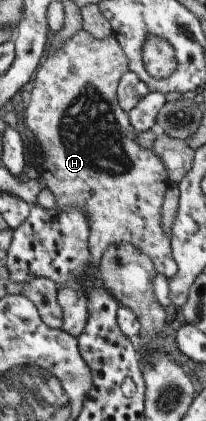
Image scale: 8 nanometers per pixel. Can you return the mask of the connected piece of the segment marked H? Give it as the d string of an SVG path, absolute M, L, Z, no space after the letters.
M81 29L68 40L64 40L60 48L56 48L52 54L42 57L33 74L30 95L25 97L24 125L35 139L35 174L43 181L43 187L52 192L55 206L80 206L90 226L87 238L90 262L84 276L80 278L80 282L84 284L92 284L96 280L94 268L98 268L100 258L107 247L122 242L132 244L138 252L146 254L156 272L164 274L166 278L170 279L176 274L169 238L160 224L164 194L171 183L160 158L152 150L138 146L128 114L117 104L117 83L126 70L126 58L114 36L96 40Z

